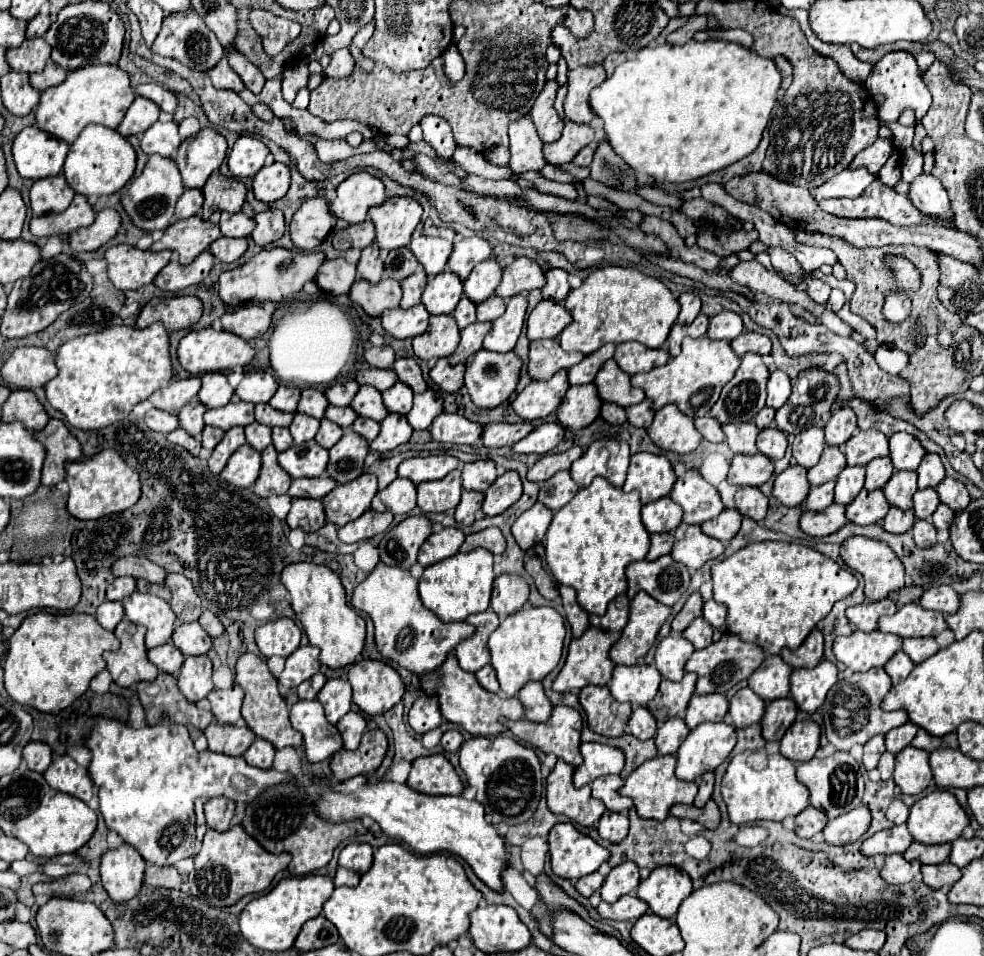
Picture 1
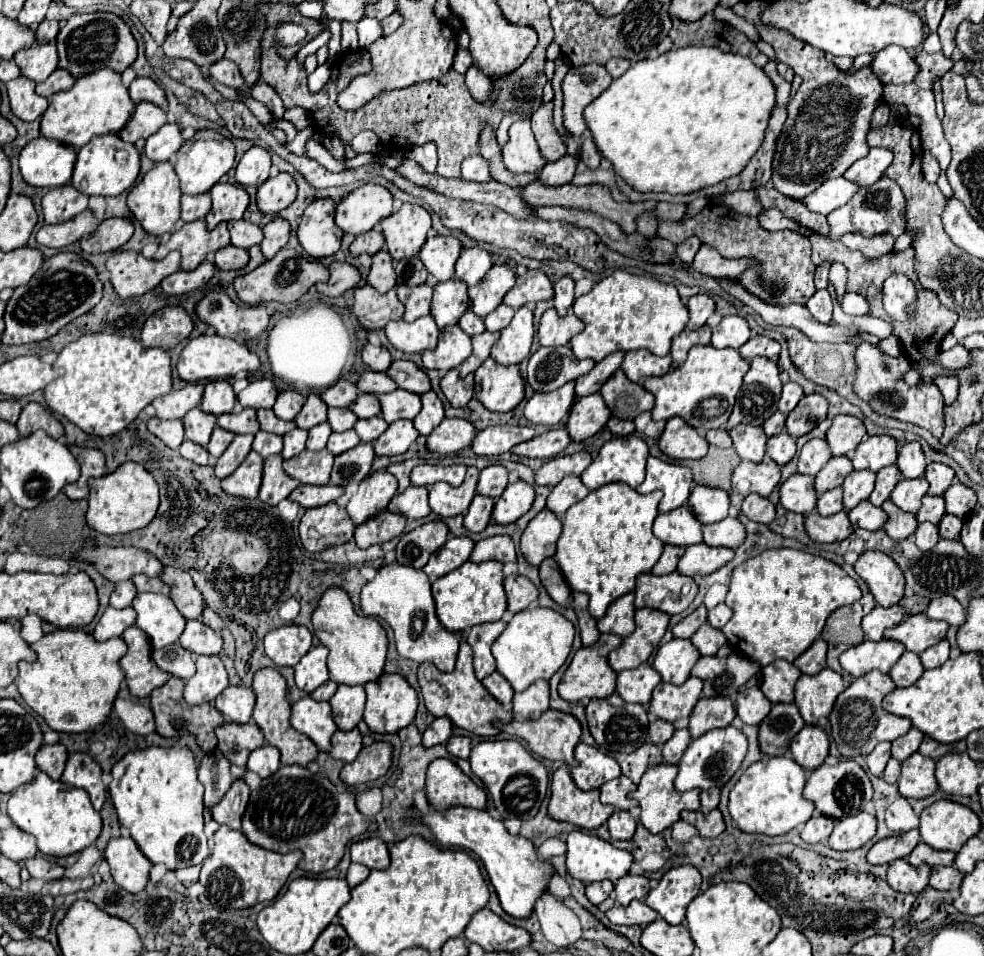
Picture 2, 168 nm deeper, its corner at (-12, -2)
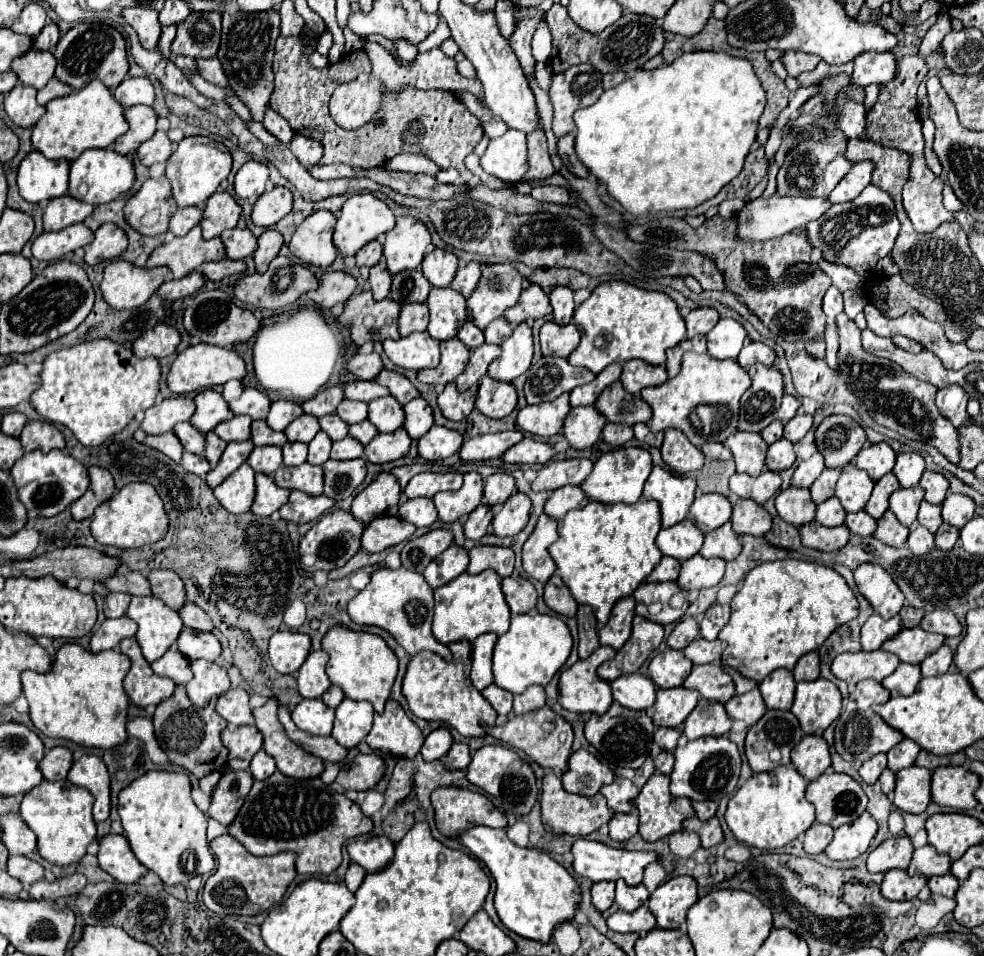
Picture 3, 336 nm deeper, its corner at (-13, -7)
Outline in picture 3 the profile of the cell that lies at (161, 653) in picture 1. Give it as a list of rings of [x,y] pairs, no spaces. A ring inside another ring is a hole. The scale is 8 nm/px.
[[[170,647],[168,653],[164,653],[158,661],[154,661],[152,671],[160,677],[172,679],[176,685],[186,685],[192,679],[190,661],[176,647]]]

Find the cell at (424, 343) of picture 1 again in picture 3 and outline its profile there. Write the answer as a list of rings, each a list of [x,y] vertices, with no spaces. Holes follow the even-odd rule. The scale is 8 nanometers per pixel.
[[[458,337],[442,341],[440,351],[442,351],[440,363],[432,369],[422,369],[418,373],[418,379],[422,383],[446,385],[446,383],[452,383],[464,371],[466,363],[468,363],[468,357],[470,357],[470,351]]]

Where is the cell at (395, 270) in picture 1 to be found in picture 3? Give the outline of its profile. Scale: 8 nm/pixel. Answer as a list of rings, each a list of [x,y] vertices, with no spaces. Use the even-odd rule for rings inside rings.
[[[406,269],[394,277],[390,299],[398,301],[400,305],[422,303],[426,301],[428,291],[430,291],[430,283],[420,269]]]

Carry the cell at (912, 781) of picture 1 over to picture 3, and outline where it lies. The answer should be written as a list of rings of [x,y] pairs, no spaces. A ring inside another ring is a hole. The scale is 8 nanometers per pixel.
[[[918,765],[900,769],[896,773],[894,805],[906,813],[922,813],[930,803],[930,771]]]

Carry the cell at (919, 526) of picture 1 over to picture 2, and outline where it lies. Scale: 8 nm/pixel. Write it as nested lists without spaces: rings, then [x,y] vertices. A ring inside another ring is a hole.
[[[923,522],[923,524],[919,524],[917,530],[915,530],[915,534],[913,534],[913,540],[915,540],[915,544],[917,544],[919,550],[923,550],[923,552],[931,550],[931,548],[939,542],[937,526],[931,524],[931,522]]]

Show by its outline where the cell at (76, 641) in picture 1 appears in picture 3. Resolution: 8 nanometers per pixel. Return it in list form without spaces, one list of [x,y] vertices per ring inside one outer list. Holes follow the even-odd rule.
[[[78,643],[62,645],[52,661],[50,671],[36,673],[24,671],[22,673],[22,693],[30,705],[30,719],[46,737],[60,737],[74,741],[82,747],[98,747],[98,749],[112,749],[126,741],[126,711],[128,711],[128,697],[122,689],[122,679],[130,669],[130,661],[118,649],[90,653]]]

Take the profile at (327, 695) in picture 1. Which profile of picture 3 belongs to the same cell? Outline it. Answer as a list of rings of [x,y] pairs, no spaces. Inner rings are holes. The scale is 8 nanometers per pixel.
[[[344,697],[342,703],[336,707],[336,721],[332,737],[342,747],[356,747],[372,727],[374,709],[368,701],[354,701]]]

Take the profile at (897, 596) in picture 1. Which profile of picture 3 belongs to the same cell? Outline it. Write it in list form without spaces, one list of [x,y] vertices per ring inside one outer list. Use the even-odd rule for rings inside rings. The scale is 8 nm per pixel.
[[[904,605],[902,611],[900,611],[900,617],[904,621],[904,627],[916,627],[922,621],[924,613],[926,613],[924,609],[914,609],[912,605]]]

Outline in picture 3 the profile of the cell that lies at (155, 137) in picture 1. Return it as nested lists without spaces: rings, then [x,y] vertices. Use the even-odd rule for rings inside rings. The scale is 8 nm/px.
[[[158,131],[150,141],[142,143],[140,149],[136,151],[136,157],[140,159],[142,165],[150,167],[154,163],[162,163],[168,161],[168,157],[172,155],[172,141],[168,139],[168,135],[164,131]]]

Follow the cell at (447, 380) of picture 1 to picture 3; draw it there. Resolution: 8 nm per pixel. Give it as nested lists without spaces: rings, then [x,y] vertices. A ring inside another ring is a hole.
[[[448,383],[444,387],[444,391],[438,395],[438,407],[442,409],[446,419],[462,421],[474,409],[474,399],[476,399],[476,395],[472,391],[460,393],[456,389],[456,383]]]

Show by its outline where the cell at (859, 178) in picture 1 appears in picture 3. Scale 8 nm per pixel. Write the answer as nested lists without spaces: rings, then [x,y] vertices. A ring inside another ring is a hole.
[[[772,195],[768,199],[754,199],[744,205],[744,209],[738,213],[738,233],[740,237],[764,241],[780,237],[796,227],[804,227],[810,221],[822,217],[832,207],[830,199],[826,197],[780,197]]]

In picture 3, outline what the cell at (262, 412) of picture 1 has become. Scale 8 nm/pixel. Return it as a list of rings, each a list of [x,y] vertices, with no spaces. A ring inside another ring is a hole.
[[[258,419],[258,421],[252,421],[252,441],[254,445],[284,445],[288,439],[286,439],[286,433],[284,431],[274,431],[274,429],[268,429],[268,423],[264,419]]]

